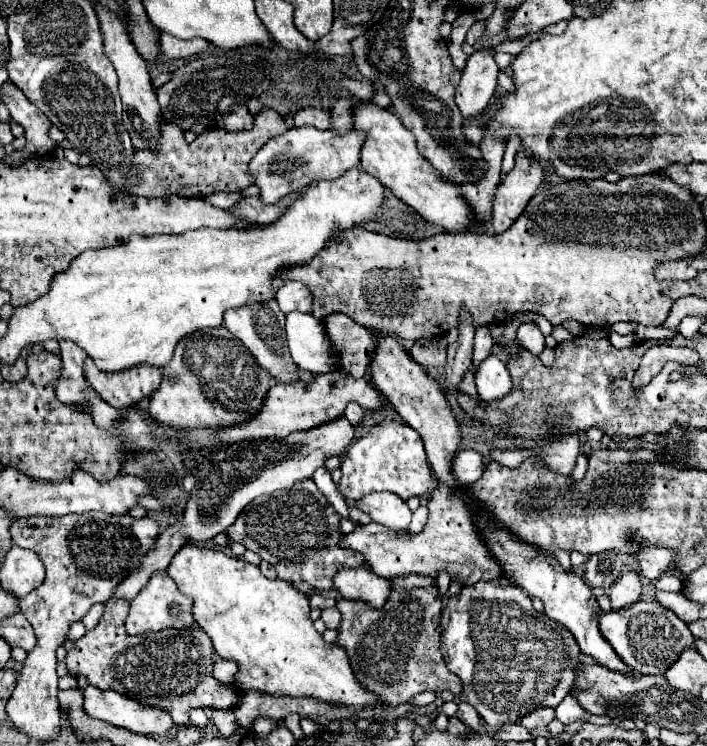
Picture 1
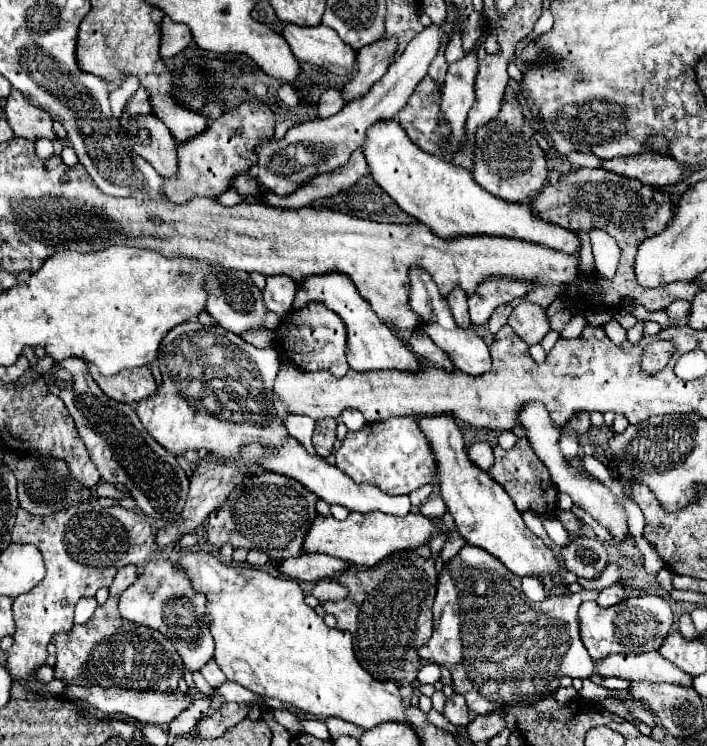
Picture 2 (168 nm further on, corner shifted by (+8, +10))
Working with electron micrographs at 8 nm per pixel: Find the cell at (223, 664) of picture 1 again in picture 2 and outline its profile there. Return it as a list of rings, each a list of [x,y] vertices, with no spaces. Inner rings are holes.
[[[210,660],[208,666],[204,666],[200,672],[202,672],[202,676],[206,678],[206,682],[208,682],[212,688],[218,688],[220,684],[226,682],[226,676],[222,674],[222,670],[218,668],[218,664],[216,664],[214,660]]]

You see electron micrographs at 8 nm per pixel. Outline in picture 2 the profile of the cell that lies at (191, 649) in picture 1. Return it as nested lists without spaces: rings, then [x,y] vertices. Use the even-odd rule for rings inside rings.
[[[124,566],[112,586],[110,586],[110,596],[106,600],[106,604],[98,606],[96,612],[92,614],[92,618],[86,624],[76,624],[70,632],[62,632],[56,634],[52,638],[52,644],[56,646],[56,666],[54,666],[54,674],[58,680],[62,680],[66,686],[102,686],[102,688],[136,688],[136,690],[176,690],[178,688],[178,680],[186,674],[184,664],[178,656],[178,652],[174,650],[174,646],[158,632],[122,620],[120,612],[118,612],[118,600],[122,590],[126,590],[134,580],[138,578],[138,568],[136,566]]]

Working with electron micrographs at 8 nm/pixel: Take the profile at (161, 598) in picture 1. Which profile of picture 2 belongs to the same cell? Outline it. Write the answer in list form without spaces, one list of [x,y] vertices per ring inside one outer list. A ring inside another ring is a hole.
[[[150,560],[138,580],[124,590],[120,596],[118,610],[122,618],[142,624],[146,628],[158,630],[166,640],[174,642],[176,652],[180,654],[186,670],[196,672],[212,660],[214,640],[208,630],[210,618],[206,610],[206,596],[192,588],[188,574],[170,560]]]

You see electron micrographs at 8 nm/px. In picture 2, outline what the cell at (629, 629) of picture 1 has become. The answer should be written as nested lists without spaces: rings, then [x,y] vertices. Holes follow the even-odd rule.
[[[630,596],[618,602],[618,606],[610,606],[602,610],[596,602],[582,602],[578,610],[580,622],[580,638],[592,656],[592,660],[602,660],[610,654],[642,654],[650,650],[658,650],[672,626],[672,610],[666,600],[658,596]]]

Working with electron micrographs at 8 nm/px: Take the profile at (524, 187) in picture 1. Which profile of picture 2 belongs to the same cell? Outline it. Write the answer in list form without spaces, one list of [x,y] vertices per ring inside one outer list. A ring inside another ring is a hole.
[[[518,100],[502,102],[496,120],[478,128],[474,142],[472,176],[484,190],[508,202],[530,202],[528,198],[536,196],[544,188],[548,164],[542,148],[534,140],[534,132],[524,118],[522,104]]]

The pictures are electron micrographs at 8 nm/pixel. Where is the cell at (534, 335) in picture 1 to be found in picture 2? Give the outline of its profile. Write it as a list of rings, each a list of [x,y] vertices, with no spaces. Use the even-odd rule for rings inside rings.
[[[530,300],[518,304],[512,310],[508,324],[514,328],[514,332],[520,334],[520,338],[526,344],[538,344],[550,330],[550,320],[548,320],[546,308],[534,304]]]

